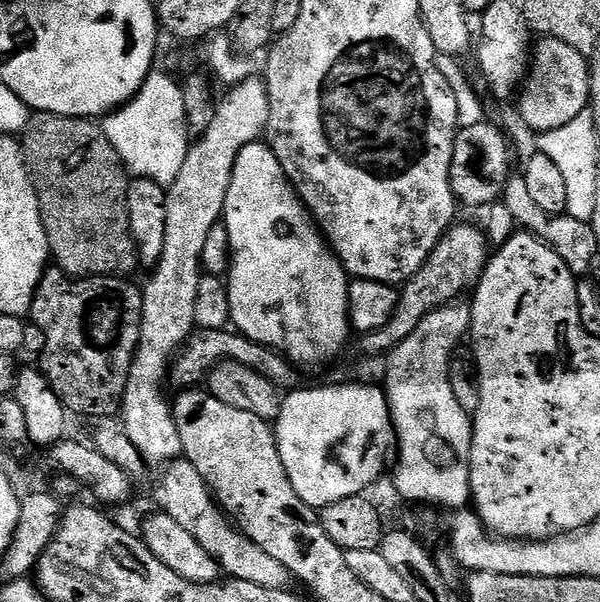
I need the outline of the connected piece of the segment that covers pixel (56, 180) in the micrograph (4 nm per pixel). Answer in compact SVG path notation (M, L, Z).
M44 111L34 112L31 120L27 122L27 128L21 132L21 146L23 148L23 160L27 163L27 172L31 174L31 183L35 186L37 201L41 209L41 221L45 225L45 237L47 238L47 250L54 266L59 267L65 274L72 277L127 277L134 267L140 266L137 244L131 226L129 225L129 201L127 200L127 185L129 172L127 166L121 161L117 149L105 137L102 126L98 122L89 119L70 119L64 115L54 115Z

